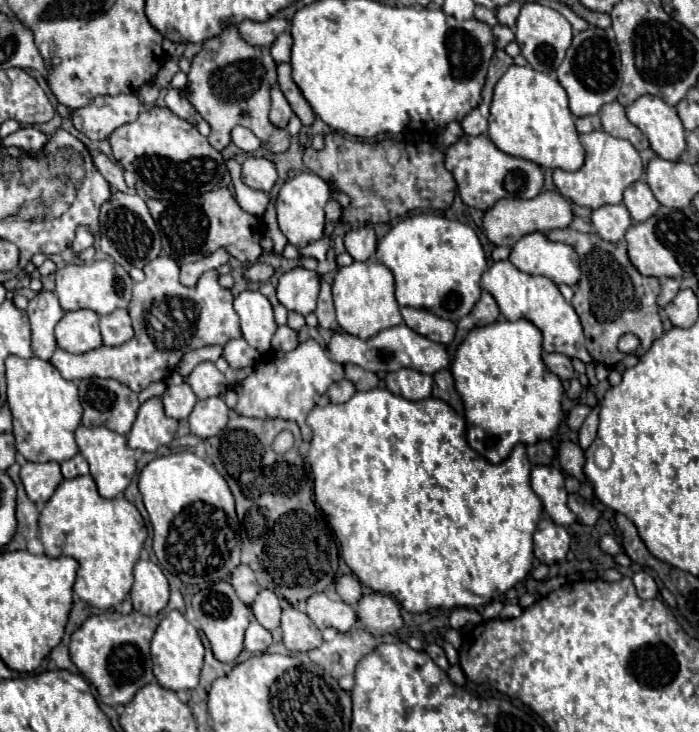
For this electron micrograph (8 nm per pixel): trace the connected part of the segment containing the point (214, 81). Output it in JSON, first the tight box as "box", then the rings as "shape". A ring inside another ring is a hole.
{"box":[184,25,290,153],"shape":[[[230,25],[220,35],[202,43],[200,53],[192,59],[184,95],[204,117],[204,121],[210,123],[212,133],[208,141],[216,151],[222,151],[226,145],[230,145],[232,127],[242,125],[248,127],[264,143],[266,149],[280,153],[288,149],[290,133],[284,129],[276,129],[268,121],[270,89],[274,83],[276,61],[272,59],[270,49],[248,45],[240,37],[236,25]]]}

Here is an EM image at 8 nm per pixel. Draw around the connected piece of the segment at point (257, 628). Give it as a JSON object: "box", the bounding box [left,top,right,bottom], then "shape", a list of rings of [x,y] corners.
{"box":[244,617,272,653],"shape":[[[254,617],[250,619],[250,627],[246,629],[244,647],[252,653],[264,653],[272,645],[272,633],[264,629]]]}

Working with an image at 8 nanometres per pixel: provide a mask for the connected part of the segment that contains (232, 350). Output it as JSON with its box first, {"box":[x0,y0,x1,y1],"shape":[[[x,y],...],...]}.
{"box":[224,339,260,369],"shape":[[[234,339],[224,345],[224,359],[230,363],[232,369],[252,367],[258,361],[260,353],[252,349],[244,339]]]}

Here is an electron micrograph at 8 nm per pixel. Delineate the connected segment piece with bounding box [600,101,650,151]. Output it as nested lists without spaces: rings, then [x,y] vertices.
[[[612,101],[612,103],[604,105],[600,109],[600,119],[602,119],[602,129],[606,133],[610,133],[612,137],[620,137],[620,139],[630,141],[638,151],[644,151],[644,149],[650,147],[644,133],[628,121],[626,109],[618,101]]]

